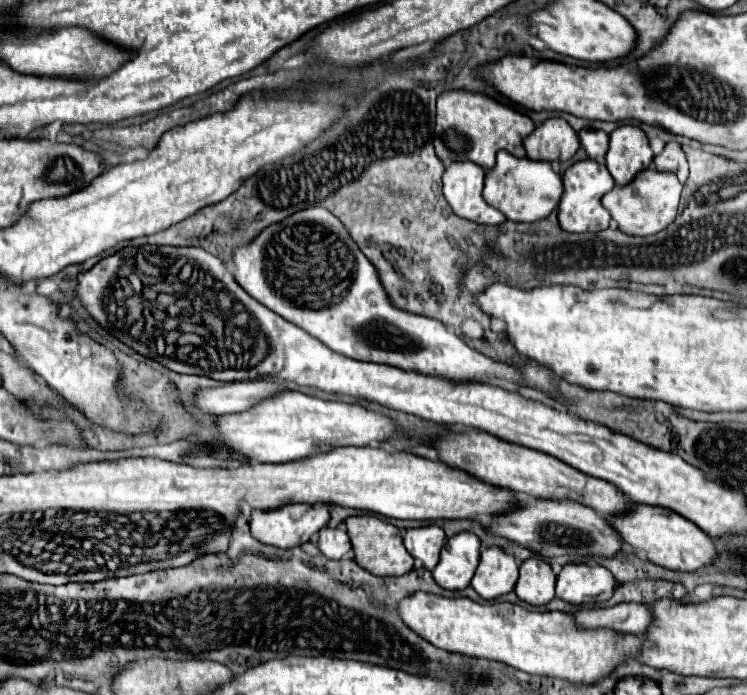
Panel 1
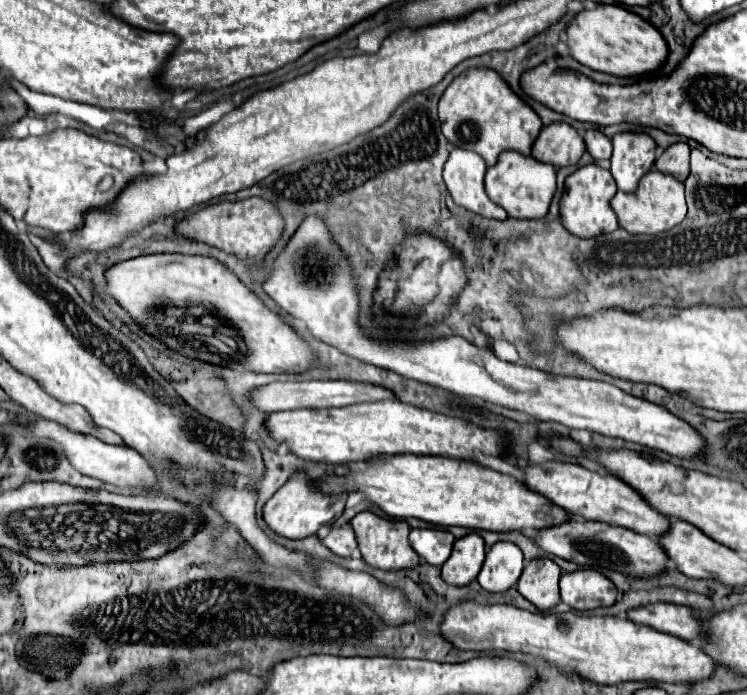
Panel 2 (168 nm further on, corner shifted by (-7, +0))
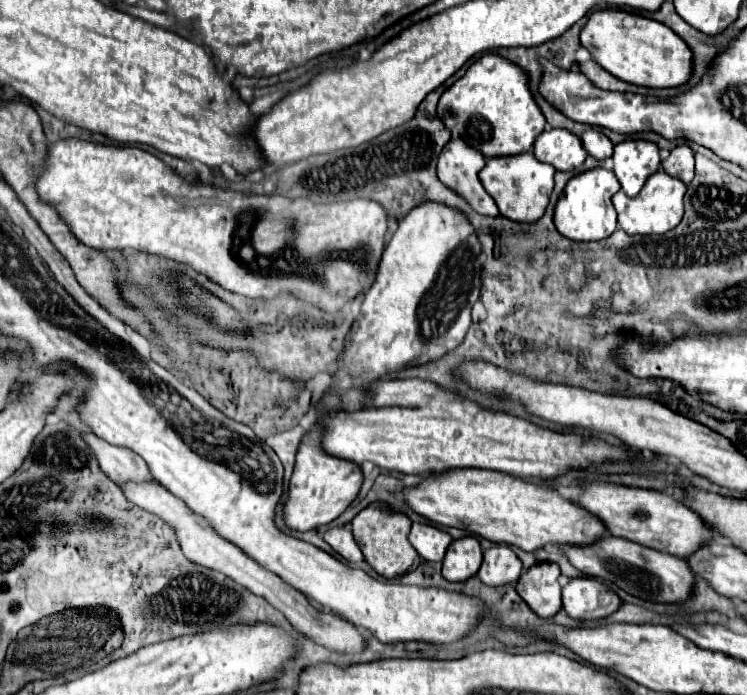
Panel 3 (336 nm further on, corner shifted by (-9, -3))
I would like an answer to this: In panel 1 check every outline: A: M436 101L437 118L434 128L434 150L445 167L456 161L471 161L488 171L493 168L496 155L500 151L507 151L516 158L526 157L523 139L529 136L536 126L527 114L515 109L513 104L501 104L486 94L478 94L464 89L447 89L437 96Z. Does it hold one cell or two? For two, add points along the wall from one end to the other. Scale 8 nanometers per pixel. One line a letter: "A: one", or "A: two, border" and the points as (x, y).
A: one

